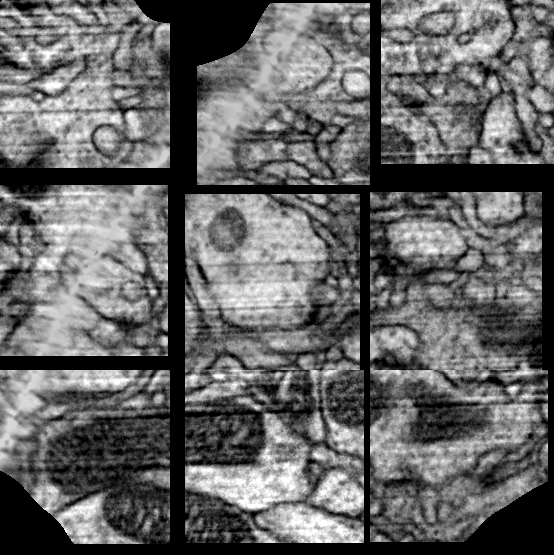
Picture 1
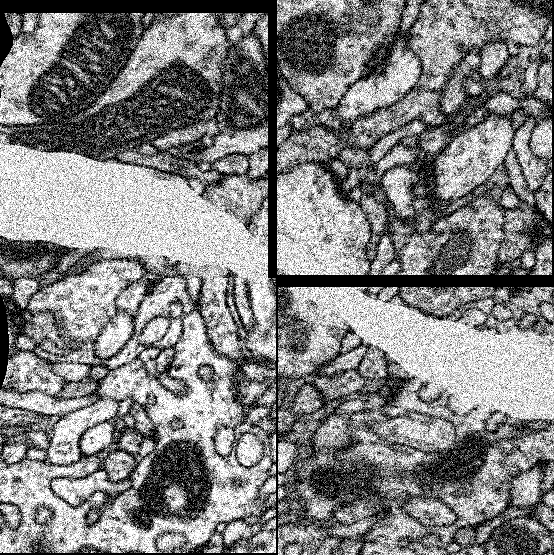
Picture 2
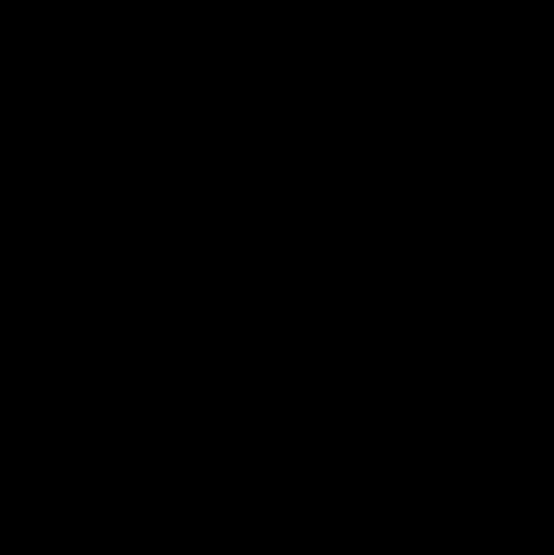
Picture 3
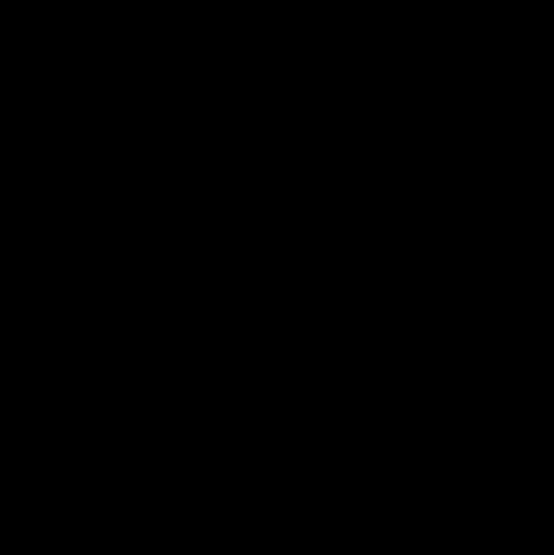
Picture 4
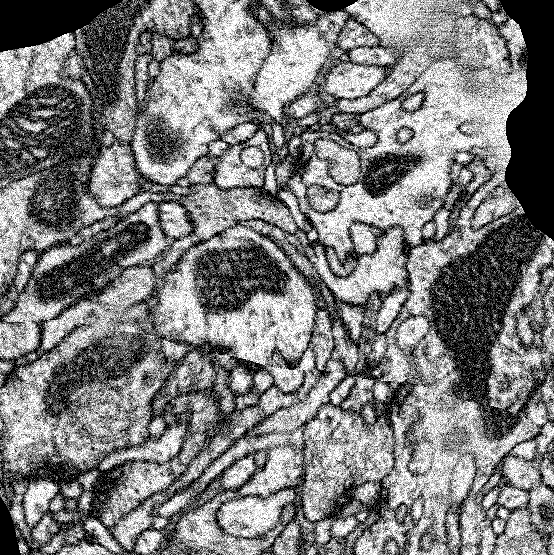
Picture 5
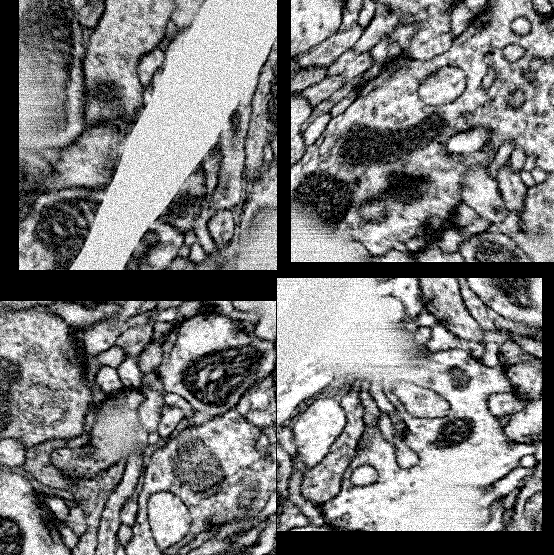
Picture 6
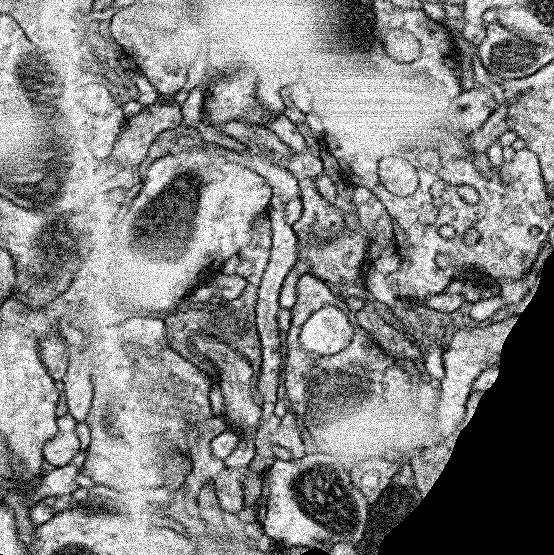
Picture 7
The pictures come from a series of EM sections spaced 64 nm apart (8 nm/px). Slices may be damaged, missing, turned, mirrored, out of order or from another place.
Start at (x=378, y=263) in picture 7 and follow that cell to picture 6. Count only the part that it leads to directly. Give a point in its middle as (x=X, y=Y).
(x=476, y=2)

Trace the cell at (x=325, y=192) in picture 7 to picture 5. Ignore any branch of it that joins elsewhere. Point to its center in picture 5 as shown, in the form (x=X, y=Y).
(x=381, y=391)

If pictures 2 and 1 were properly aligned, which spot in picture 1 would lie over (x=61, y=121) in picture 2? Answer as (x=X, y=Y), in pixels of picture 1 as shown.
(x=119, y=479)

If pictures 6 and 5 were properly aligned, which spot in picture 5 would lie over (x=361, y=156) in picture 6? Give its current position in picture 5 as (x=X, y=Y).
(x=437, y=366)

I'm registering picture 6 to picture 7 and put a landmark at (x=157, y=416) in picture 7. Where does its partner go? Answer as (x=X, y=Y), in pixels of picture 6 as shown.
(x=40, y=383)

